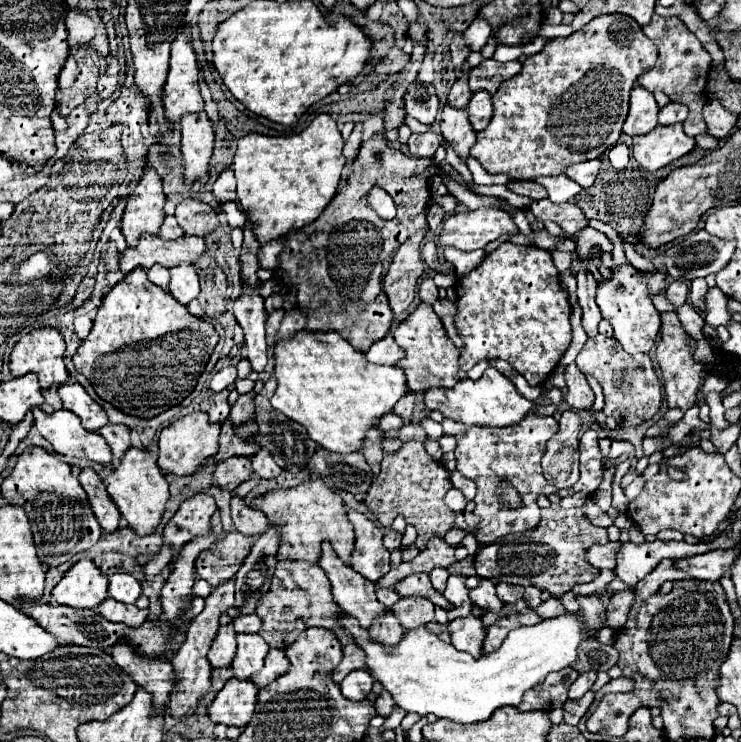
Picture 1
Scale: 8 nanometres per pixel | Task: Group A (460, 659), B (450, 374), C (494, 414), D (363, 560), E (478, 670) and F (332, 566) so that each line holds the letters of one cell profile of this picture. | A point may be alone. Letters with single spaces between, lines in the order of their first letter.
A E
B
C
D
F

